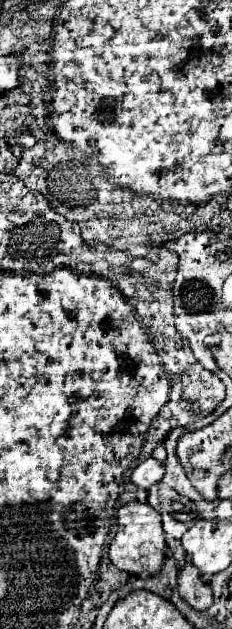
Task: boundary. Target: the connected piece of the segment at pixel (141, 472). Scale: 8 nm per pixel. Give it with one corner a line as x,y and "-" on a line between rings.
147,458
143,460
131,474
131,482
137,486
137,488
143,488
143,490
149,490
153,484
161,482
165,474
165,468
161,462
157,462
155,458

